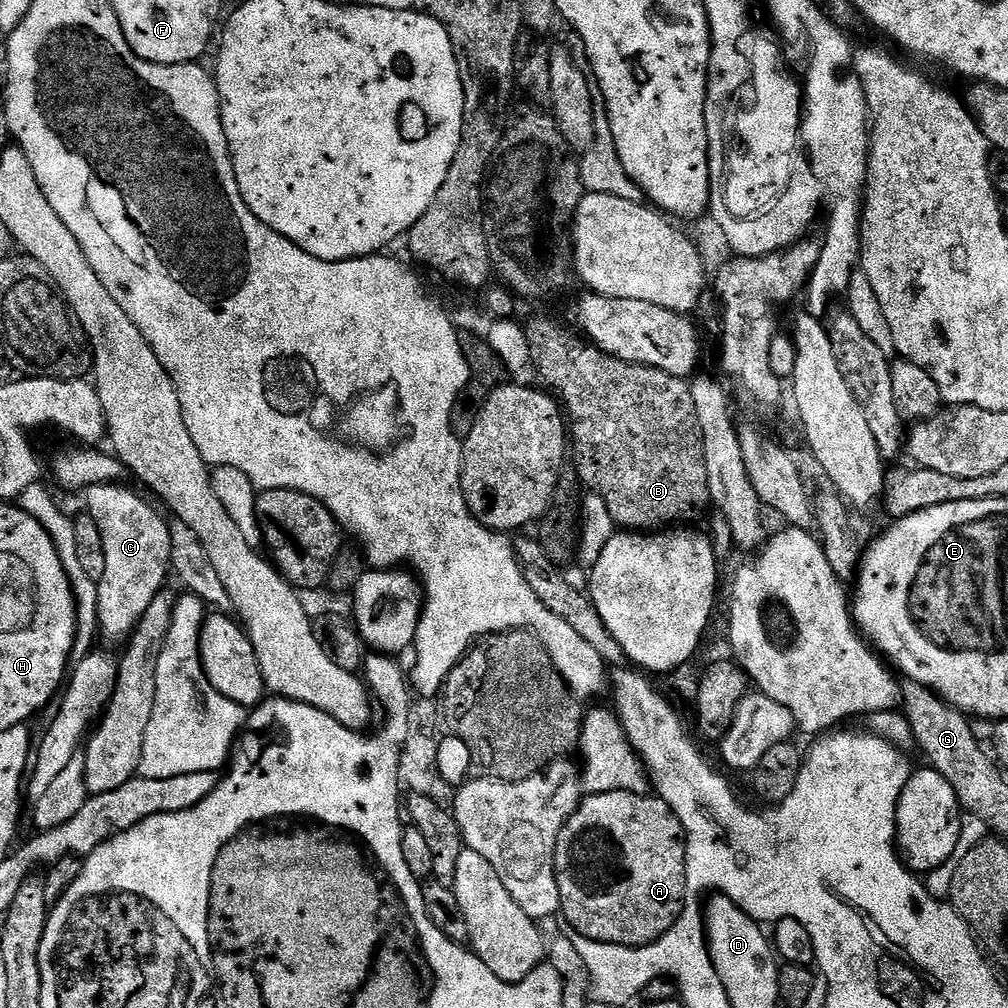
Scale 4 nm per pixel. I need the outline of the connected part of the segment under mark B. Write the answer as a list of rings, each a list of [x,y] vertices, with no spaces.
[[[536,320],[532,325],[527,325],[526,331],[530,354],[532,355],[531,367],[534,370],[536,368],[537,374],[549,384],[547,387],[558,397],[559,403],[566,413],[566,420],[570,425],[570,460],[571,463],[572,460],[576,463],[574,471],[579,483],[581,485],[583,483],[589,484],[592,487],[589,489],[595,495],[601,496],[606,502],[606,510],[610,510],[610,518],[617,529],[648,534],[653,530],[667,529],[677,522],[692,522],[688,520],[694,519],[704,507],[707,506],[708,508],[710,501],[707,490],[706,462],[703,461],[703,436],[700,433],[698,418],[695,416],[694,398],[691,397],[691,383],[683,376],[671,376],[669,372],[663,372],[657,368],[648,368],[644,364],[631,364],[618,359],[616,356],[606,354],[595,346],[589,346],[571,327],[568,328],[563,328],[562,325],[555,324],[552,320]]]

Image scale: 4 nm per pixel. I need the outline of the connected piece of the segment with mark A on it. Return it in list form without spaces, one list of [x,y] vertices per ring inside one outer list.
[[[594,793],[585,795],[577,808],[572,809],[568,821],[562,826],[562,830],[556,839],[556,881],[558,882],[558,894],[560,895],[560,912],[568,919],[568,924],[575,935],[585,936],[591,940],[597,940],[603,944],[620,944],[623,948],[641,948],[654,943],[662,938],[674,926],[684,909],[688,887],[686,886],[686,837],[684,828],[678,822],[678,818],[670,810],[665,800],[655,794],[639,796],[636,793]]]

